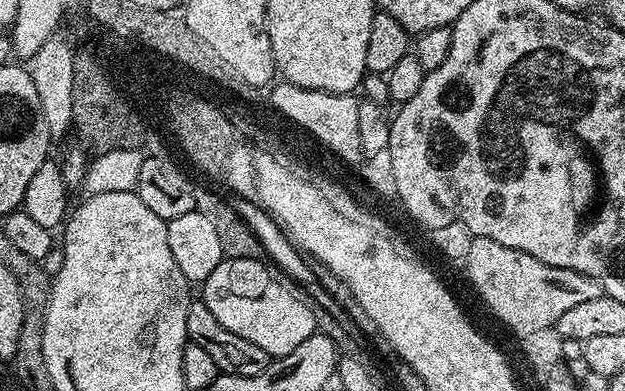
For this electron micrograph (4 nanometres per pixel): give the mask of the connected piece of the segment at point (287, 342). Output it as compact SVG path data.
M224 257L221 265L217 265L217 269L213 269L213 273L209 273L209 277L201 284L201 302L209 309L209 313L213 313L213 317L217 317L217 321L221 321L221 325L225 325L225 329L229 329L229 333L237 333L237 337L253 341L253 345L265 349L267 355L278 357L285 353L293 353L293 349L297 349L297 345L301 345L305 337L316 334L317 311L302 294L299 296L297 292L290 291L278 278L283 280L263 259L235 260Z

